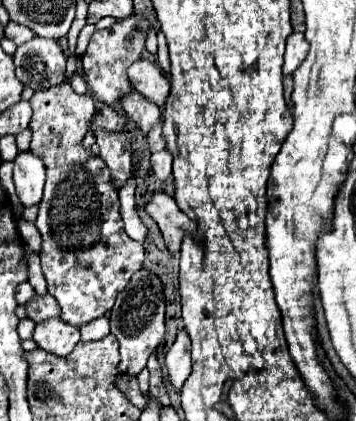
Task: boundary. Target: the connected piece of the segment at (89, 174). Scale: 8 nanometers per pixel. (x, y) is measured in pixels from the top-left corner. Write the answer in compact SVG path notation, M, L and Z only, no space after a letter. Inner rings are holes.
M61 82L47 90L37 90L29 104L33 108L31 150L39 154L47 166L45 192L43 200L39 202L39 214L35 220L35 226L43 236L39 254L41 268L49 294L55 296L61 306L61 320L79 328L113 308L115 296L127 286L133 272L141 268L145 250L139 242L131 240L123 228L123 220L119 216L119 196L109 184L111 174L107 172L107 166L103 166L97 156L81 146L81 140L87 134L87 120L91 120L95 114L93 98L89 94L79 96L69 82Z

